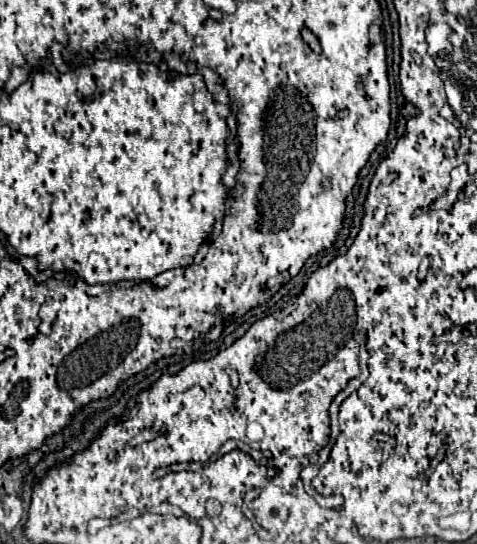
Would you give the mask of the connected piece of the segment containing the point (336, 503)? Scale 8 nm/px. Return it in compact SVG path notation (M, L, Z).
M314 486L311 487L313 488L313 492L306 492L308 496L314 496L310 498L314 498L316 500L316 503L320 508L324 508L326 510L342 510L344 507L344 498L342 496L322 496L322 494L318 494L316 490L314 490Z

